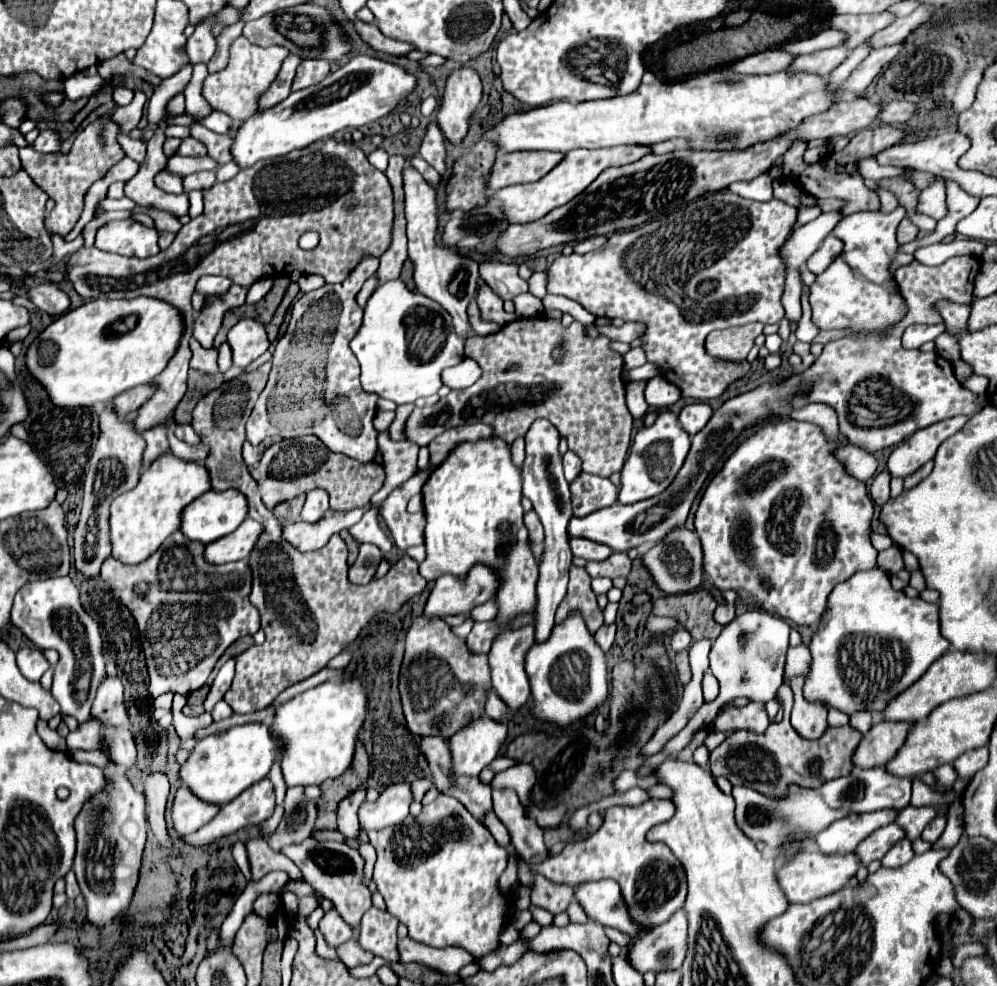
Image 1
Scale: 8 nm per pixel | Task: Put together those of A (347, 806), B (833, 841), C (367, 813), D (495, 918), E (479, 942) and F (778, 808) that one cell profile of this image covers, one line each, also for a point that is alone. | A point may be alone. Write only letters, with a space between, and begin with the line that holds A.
A
B
C
D E
F

